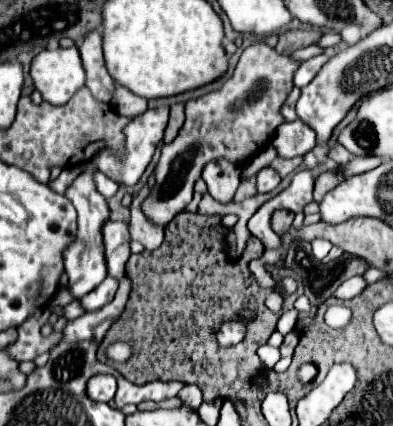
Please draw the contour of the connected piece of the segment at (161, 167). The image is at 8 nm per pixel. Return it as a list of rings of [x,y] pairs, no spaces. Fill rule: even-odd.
[[[253,42],[243,50],[233,76],[219,90],[185,104],[185,122],[177,138],[163,146],[155,170],[157,184],[143,202],[147,218],[161,226],[169,224],[191,202],[193,186],[211,160],[225,158],[235,166],[243,166],[273,140],[277,126],[285,122],[281,106],[295,86],[293,76],[299,64],[289,54],[277,54],[265,42]]]

